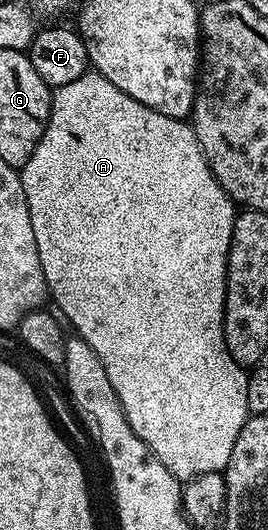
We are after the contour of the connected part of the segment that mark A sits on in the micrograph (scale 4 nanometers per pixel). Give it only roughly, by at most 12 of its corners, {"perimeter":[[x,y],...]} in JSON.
{"perimeter":[[91,69],[21,168],[58,314],[180,481],[249,418],[237,205]]}

